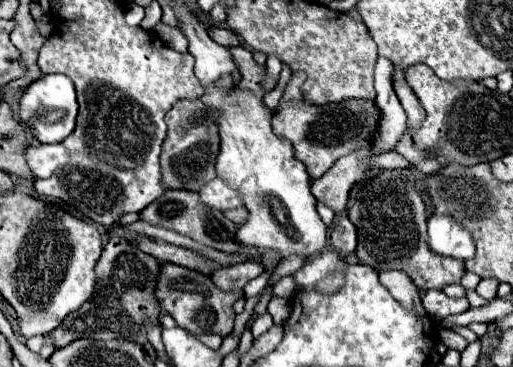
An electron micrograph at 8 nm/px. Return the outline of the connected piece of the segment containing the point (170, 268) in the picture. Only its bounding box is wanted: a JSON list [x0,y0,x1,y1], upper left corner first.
[155,262,243,338]

